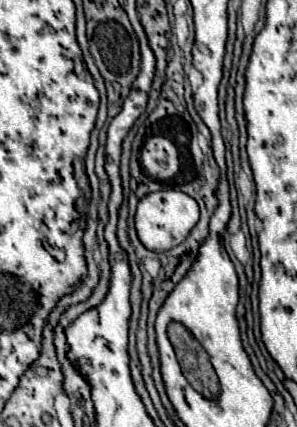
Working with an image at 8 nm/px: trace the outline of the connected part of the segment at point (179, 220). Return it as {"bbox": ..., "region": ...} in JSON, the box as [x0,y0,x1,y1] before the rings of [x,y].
{"bbox":[135,189,199,253],"region":[[[175,189],[145,195],[139,201],[137,213],[135,213],[137,237],[149,251],[155,251],[155,253],[163,253],[163,251],[173,249],[175,245],[179,245],[189,235],[189,231],[195,227],[197,221],[199,221],[199,207],[197,207],[195,199],[191,199],[189,195],[175,191]]]}

